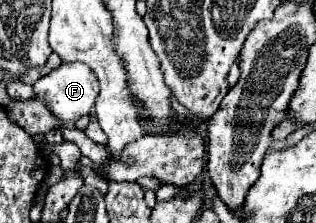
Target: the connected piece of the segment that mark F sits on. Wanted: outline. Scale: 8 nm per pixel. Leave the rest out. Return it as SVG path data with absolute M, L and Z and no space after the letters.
M75 62L75 64L61 64L57 70L39 78L33 84L33 90L35 90L35 96L47 104L47 108L51 110L51 114L57 120L77 122L81 116L91 114L91 108L93 108L95 98L99 94L99 82L97 82L97 78L89 66Z

